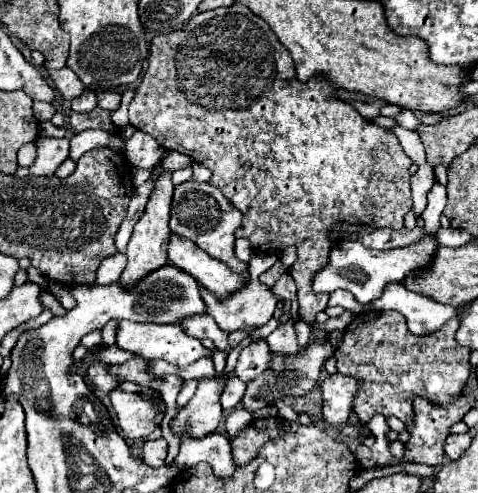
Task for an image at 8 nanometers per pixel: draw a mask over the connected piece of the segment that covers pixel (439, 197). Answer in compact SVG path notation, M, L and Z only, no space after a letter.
M435 183L427 195L429 205L423 211L423 221L425 221L425 235L417 241L411 243L409 247L401 247L401 249L391 249L391 251L375 251L375 249L367 249L363 247L359 241L341 241L333 247L331 255L329 255L329 263L325 269L321 269L315 279L313 279L313 289L315 291L325 291L325 293L333 293L337 289L347 289L355 295L357 303L367 305L373 299L381 297L381 291L387 283L395 283L395 281L405 281L413 275L417 275L419 271L427 269L429 263L433 261L433 255L437 253L437 239L435 233L439 231L439 217L445 209L447 203L447 189L439 183Z

